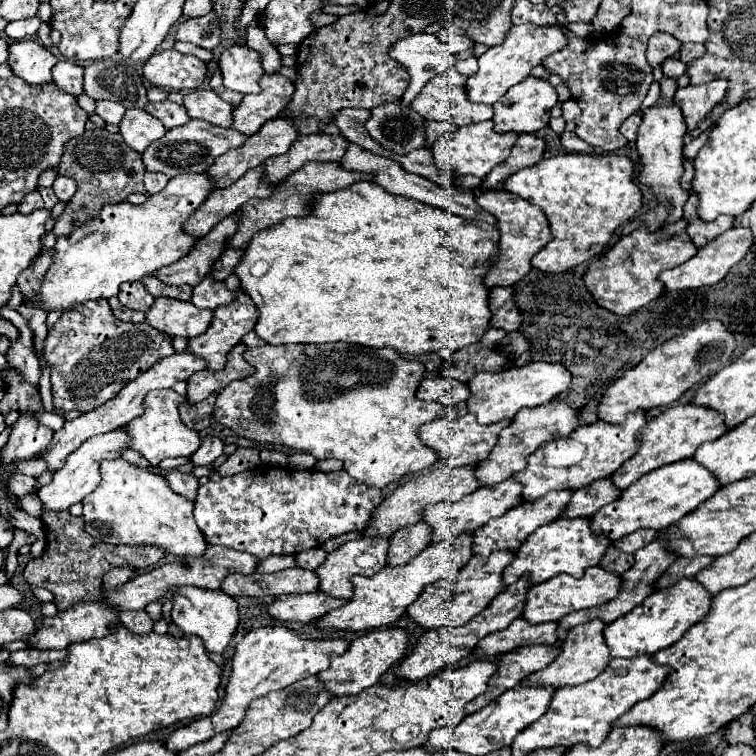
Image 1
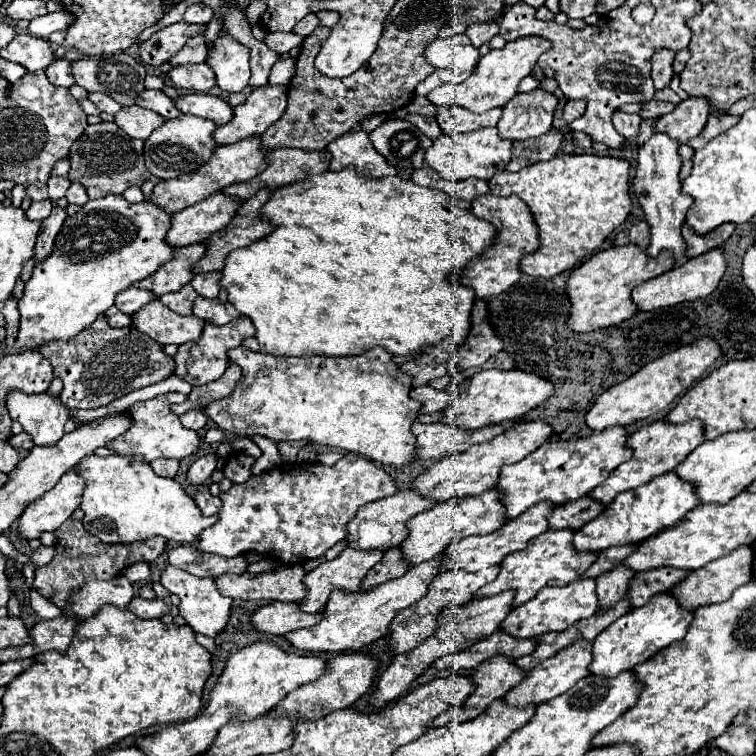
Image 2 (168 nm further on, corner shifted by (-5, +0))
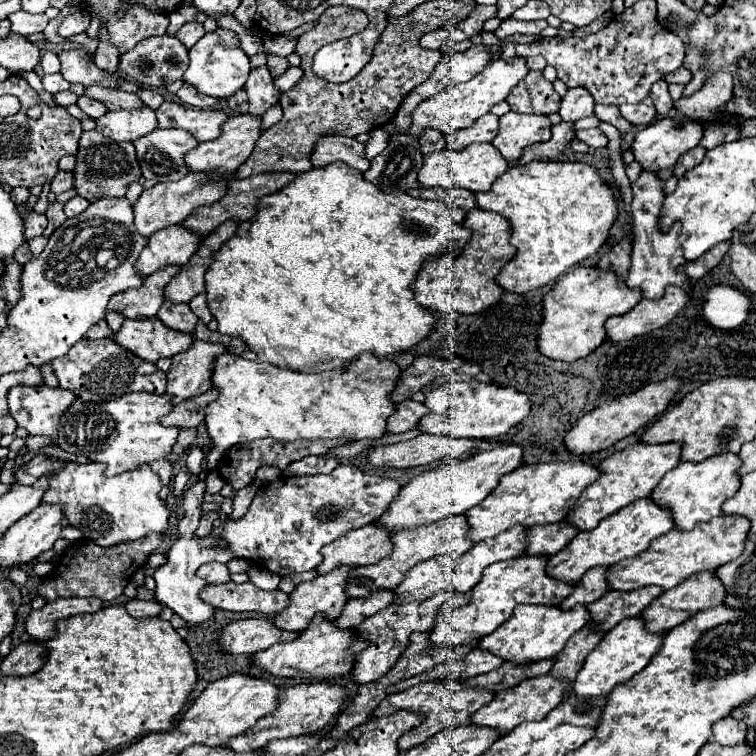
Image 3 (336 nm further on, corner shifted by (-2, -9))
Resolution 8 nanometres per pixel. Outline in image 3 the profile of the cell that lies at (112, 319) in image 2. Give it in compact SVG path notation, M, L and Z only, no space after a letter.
M100 321L100 323L96 323L96 325L86 333L86 337L88 337L88 339L104 339L104 337L112 337L112 333L114 333L114 331L110 331L108 323L106 323L106 321Z

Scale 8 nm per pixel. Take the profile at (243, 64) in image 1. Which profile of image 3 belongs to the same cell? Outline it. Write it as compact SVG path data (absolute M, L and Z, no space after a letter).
M216 29L214 33L206 33L192 49L190 49L190 65L184 73L184 81L198 87L200 93L210 97L228 99L236 91L240 91L248 79L250 61L246 53L240 49L238 35L228 29Z

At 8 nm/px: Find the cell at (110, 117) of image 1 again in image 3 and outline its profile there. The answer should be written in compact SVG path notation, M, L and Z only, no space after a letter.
M80 97L78 99L78 107L92 119L100 119L102 115L106 115L106 105L104 103L98 103L96 99L90 99L90 97Z

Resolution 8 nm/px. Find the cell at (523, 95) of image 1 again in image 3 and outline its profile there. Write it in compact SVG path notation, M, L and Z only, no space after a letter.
M508 111L500 117L500 129L492 145L510 165L514 165L526 145L550 139L550 127L552 125L546 115L522 115Z

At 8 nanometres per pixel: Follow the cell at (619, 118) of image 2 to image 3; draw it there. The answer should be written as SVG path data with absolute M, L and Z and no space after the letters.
M596 105L596 117L600 119L600 121L606 121L606 123L610 123L610 125L614 125L622 135L626 135L626 133L630 133L634 127L632 127L632 123L630 121L626 121L622 115L620 115L620 111L618 111L618 107L616 105Z

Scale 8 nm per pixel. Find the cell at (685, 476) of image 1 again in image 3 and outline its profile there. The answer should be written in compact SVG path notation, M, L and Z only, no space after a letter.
M650 497L638 499L638 503L630 503L630 507L622 507L618 515L610 515L610 519L602 519L602 523L594 527L594 531L578 533L562 551L558 551L558 555L552 555L548 559L546 571L548 575L554 575L560 581L578 583L588 569L596 565L610 567L622 559L636 557L650 545L652 539L668 533L670 529L674 529L674 517L670 509L652 503Z

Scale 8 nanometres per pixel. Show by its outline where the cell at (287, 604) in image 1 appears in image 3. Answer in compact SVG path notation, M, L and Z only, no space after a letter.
M250 617L250 619L238 619L226 625L220 631L220 643L226 653L234 655L254 655L258 651L264 651L272 647L278 641L292 641L300 633L296 631L278 631L274 623L266 617Z

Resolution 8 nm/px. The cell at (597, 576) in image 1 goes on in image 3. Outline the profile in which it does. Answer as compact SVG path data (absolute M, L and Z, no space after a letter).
M518 605L512 613L512 617L502 623L496 631L480 639L480 647L502 657L504 661L514 661L514 663L530 663L538 659L550 659L556 657L566 641L588 623L586 607L576 605L572 609L560 609L556 607L534 607L534 605Z

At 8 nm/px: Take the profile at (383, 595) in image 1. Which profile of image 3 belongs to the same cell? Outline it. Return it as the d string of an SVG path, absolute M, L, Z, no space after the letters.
M316 615L308 631L304 629L300 637L288 643L276 643L274 647L252 655L254 663L276 677L308 677L312 681L326 681L336 675L344 675L354 667L354 659L360 651L364 651L370 643L358 635L356 629L340 629L334 621L324 619L324 615Z

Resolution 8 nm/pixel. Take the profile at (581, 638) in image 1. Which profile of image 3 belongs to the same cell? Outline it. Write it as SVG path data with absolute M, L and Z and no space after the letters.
M550 673L544 675L544 677L532 677L532 679L526 679L522 683L518 683L516 687L512 687L510 691L500 691L498 695L494 695L494 699L484 705L482 709L478 709L472 717L472 723L476 725L486 725L486 727L494 727L498 729L502 735L506 735L508 731L512 731L514 727L518 727L520 723L524 721L542 721L548 711L552 711L564 697L564 691L566 687L570 685L572 681L568 679L562 679L562 677L552 677Z

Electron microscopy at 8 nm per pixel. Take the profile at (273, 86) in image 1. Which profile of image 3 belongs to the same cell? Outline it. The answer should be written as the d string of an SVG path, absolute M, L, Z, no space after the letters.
M234 115L230 117L224 125L222 125L222 135L214 141L204 141L200 143L196 149L186 153L186 165L190 167L190 171L206 171L206 173L234 173L252 153L262 129L260 129L262 117L260 115Z

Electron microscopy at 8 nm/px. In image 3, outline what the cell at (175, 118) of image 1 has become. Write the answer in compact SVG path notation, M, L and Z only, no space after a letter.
M98 85L86 87L84 95L104 103L110 111L116 111L116 109L140 109L142 103L144 103L136 93L126 93L122 89L112 91L112 89L104 89L104 87L98 87Z

